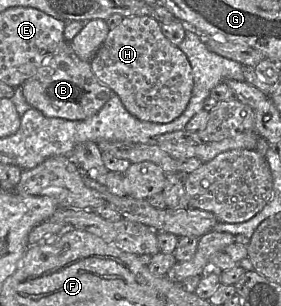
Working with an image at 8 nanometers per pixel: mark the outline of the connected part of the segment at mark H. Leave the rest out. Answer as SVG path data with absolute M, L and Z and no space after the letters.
M151 16L123 18L118 26L109 30L104 43L90 60L90 66L98 80L115 92L126 110L140 120L169 123L188 105L193 88L191 65L186 55L165 38L160 23Z

